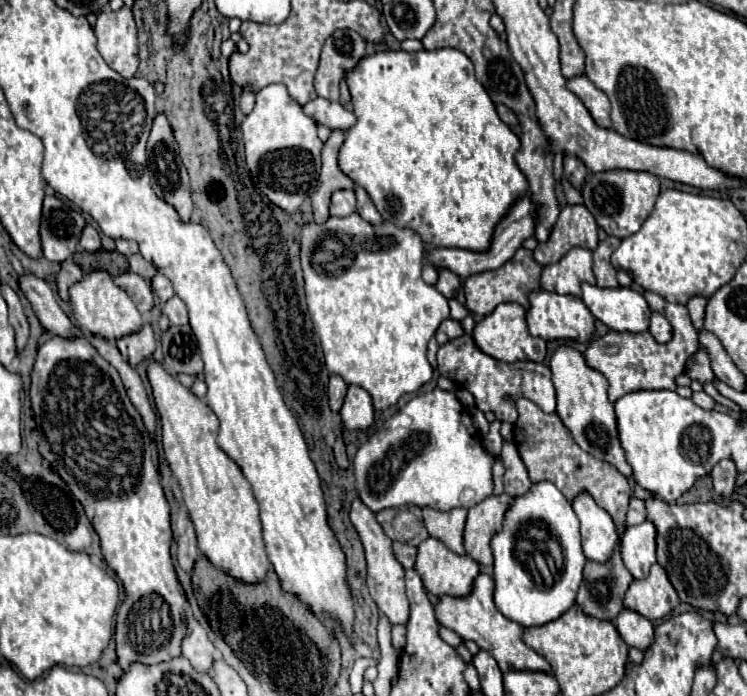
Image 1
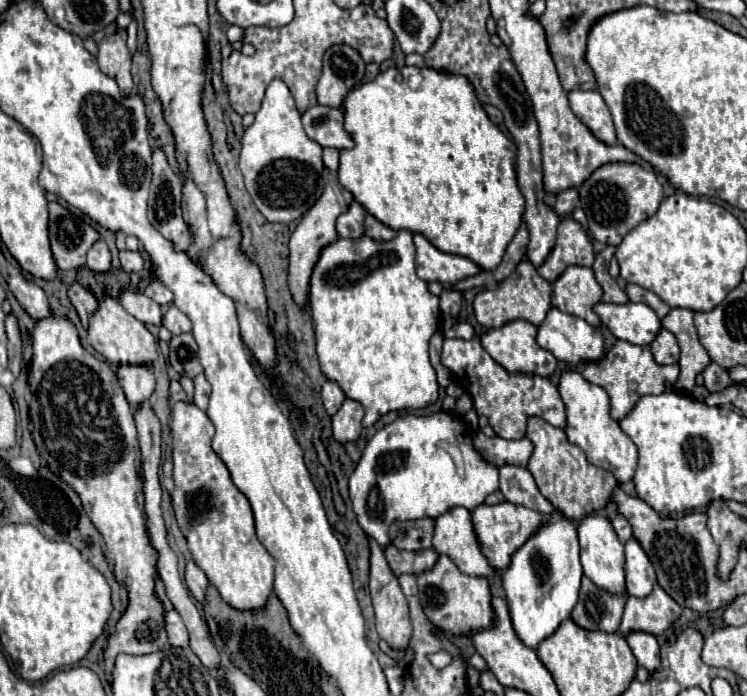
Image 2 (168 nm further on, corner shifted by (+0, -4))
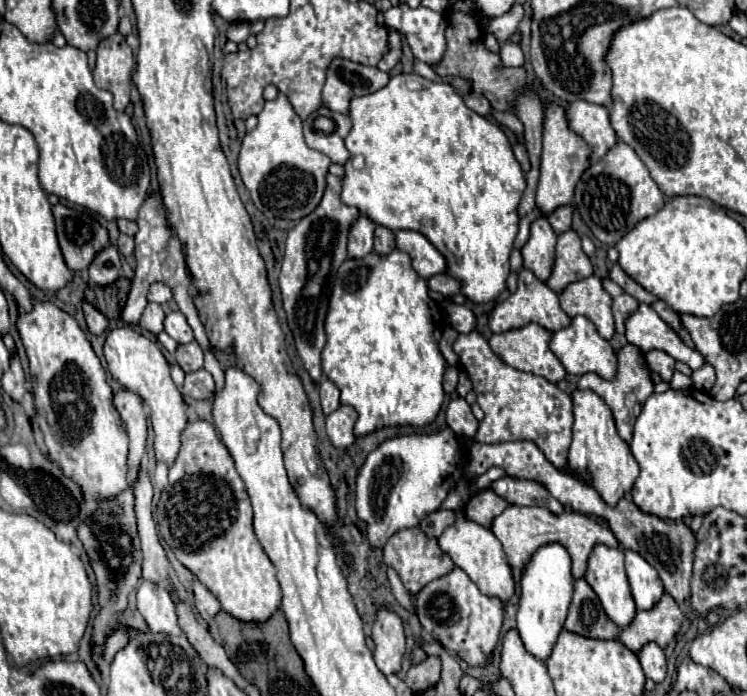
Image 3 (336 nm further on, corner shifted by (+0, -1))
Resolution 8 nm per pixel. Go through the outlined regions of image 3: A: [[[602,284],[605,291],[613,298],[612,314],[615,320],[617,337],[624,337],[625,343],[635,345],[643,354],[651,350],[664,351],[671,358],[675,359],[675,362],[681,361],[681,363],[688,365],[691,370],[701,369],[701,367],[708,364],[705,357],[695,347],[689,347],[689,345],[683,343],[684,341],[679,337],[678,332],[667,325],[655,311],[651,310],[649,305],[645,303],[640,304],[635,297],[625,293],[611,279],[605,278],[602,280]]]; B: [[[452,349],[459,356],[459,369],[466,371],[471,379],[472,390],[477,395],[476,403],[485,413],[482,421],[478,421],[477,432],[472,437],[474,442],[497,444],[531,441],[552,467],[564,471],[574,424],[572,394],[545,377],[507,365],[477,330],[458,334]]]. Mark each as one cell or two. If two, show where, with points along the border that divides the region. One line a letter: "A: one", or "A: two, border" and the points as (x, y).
A: two, border (639, 303), (636, 311), (625, 321), (624, 336)
B: one

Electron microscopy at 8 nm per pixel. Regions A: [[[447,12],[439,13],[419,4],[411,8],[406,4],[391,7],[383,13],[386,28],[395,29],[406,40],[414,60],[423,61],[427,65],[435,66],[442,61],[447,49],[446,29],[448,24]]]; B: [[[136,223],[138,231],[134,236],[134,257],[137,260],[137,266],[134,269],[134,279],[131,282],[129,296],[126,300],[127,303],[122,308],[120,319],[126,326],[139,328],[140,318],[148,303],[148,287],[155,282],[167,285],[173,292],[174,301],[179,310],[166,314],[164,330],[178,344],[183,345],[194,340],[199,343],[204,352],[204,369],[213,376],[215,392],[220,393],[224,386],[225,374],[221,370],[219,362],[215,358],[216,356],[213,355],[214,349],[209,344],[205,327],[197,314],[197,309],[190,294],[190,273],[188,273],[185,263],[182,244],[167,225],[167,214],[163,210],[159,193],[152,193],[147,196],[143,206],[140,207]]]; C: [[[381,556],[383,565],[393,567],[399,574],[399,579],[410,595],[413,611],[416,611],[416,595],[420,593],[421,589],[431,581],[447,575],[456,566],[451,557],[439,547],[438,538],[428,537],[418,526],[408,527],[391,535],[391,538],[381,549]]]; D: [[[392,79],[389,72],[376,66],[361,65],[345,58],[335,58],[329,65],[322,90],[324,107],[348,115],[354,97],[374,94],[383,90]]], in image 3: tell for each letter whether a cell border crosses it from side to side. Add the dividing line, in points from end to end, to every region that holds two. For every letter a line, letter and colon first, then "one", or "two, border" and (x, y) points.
A: one
B: two, border (180, 310), (192, 330), (194, 339)
C: one
D: one

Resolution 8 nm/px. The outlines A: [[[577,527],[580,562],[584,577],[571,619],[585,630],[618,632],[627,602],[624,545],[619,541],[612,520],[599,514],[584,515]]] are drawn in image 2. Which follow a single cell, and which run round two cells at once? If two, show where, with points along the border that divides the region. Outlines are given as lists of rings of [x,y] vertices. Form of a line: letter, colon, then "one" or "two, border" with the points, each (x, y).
A: two, border (584, 577), (589, 577), (600, 587), (608, 591), (625, 591)

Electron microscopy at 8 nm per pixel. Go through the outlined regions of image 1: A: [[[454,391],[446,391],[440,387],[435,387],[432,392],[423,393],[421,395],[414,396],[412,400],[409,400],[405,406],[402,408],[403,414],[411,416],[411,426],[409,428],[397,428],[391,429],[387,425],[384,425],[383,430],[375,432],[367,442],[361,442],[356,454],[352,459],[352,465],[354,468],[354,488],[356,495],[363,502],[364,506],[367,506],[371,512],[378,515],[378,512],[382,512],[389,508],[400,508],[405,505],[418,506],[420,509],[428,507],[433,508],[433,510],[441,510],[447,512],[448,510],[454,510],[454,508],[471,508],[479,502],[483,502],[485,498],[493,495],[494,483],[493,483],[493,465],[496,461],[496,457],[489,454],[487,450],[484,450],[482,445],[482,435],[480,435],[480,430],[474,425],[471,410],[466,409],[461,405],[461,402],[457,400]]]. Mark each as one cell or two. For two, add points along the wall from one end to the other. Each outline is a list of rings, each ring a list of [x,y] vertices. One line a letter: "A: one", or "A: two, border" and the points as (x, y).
A: one

